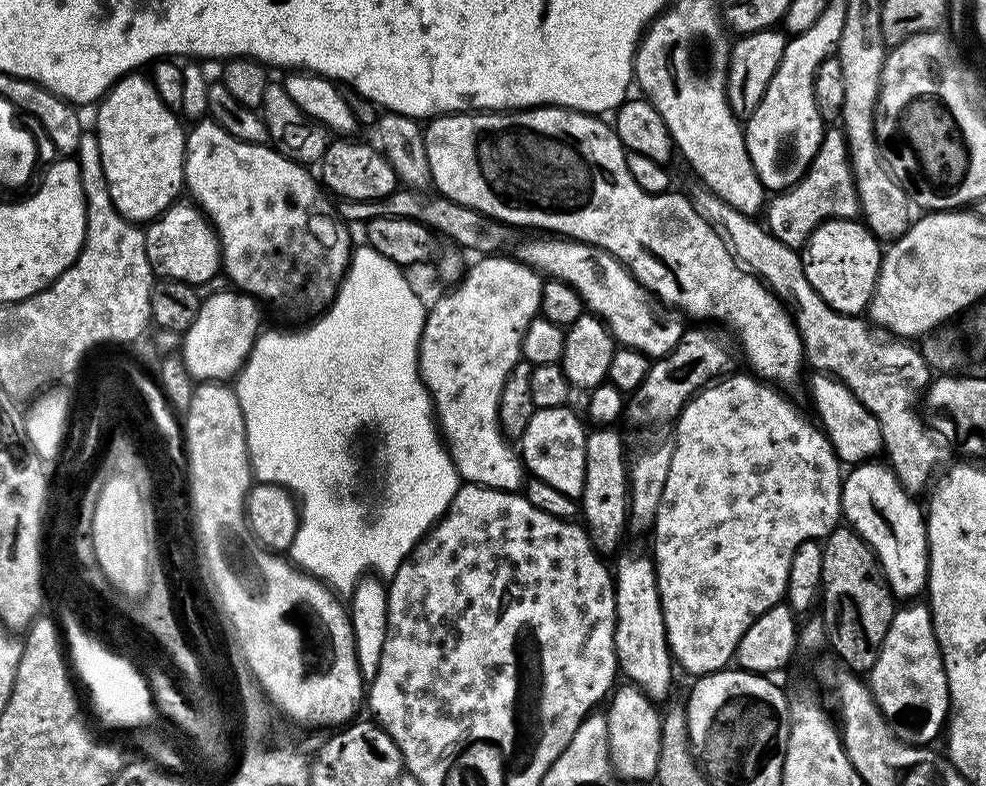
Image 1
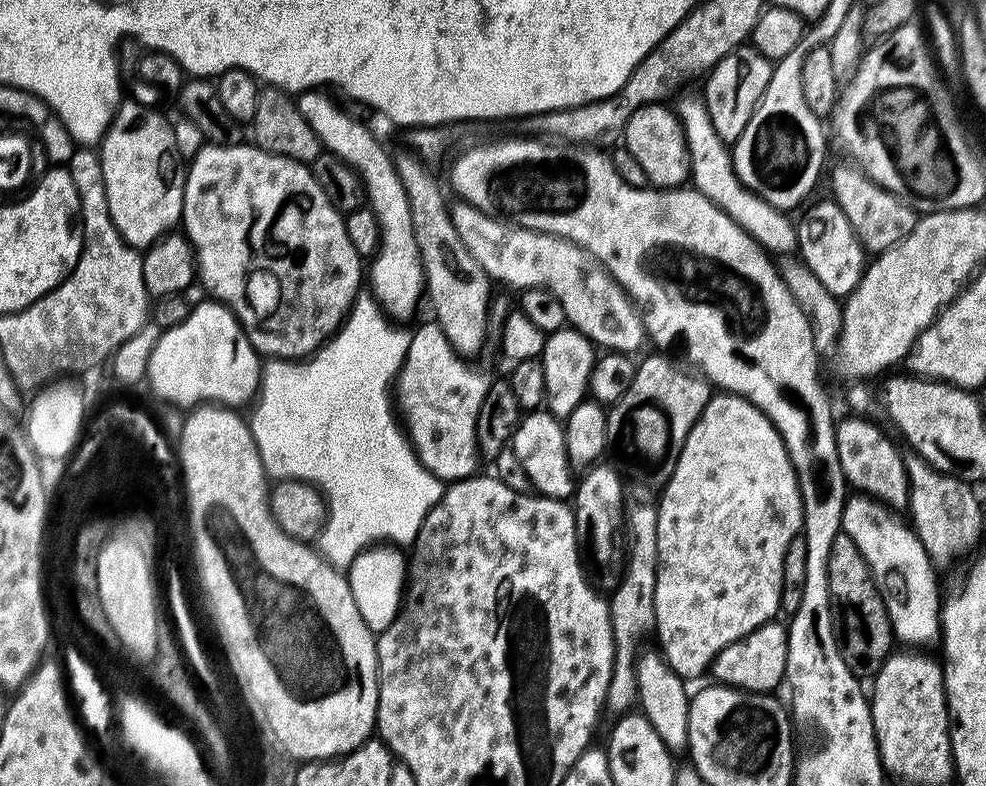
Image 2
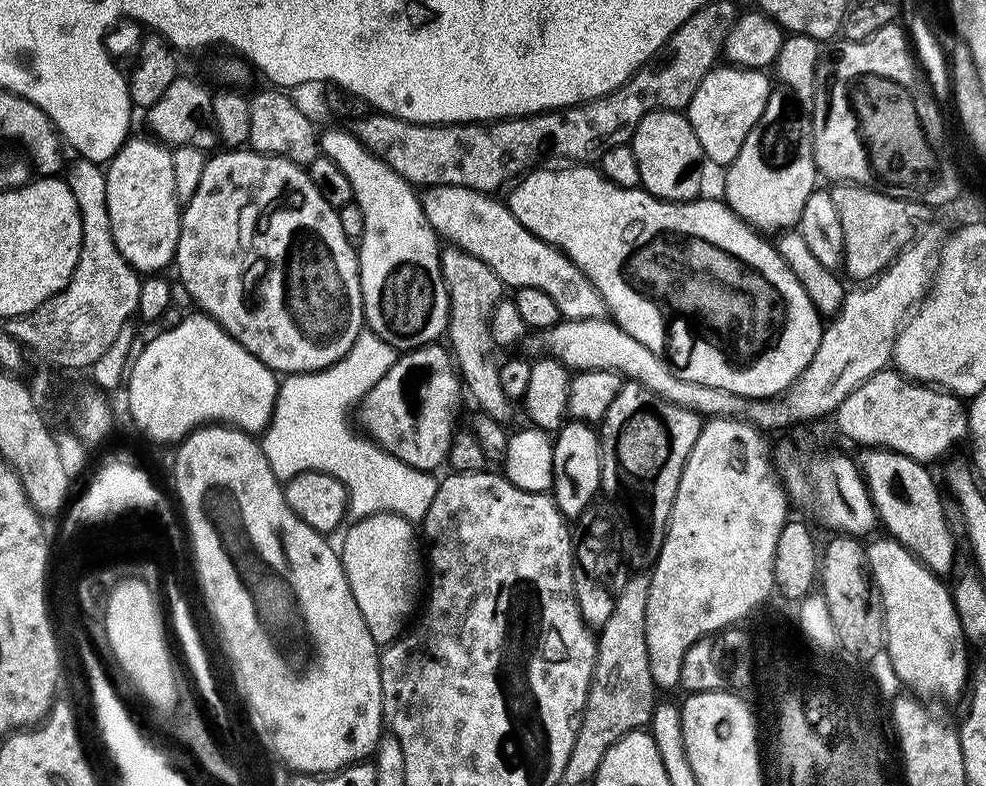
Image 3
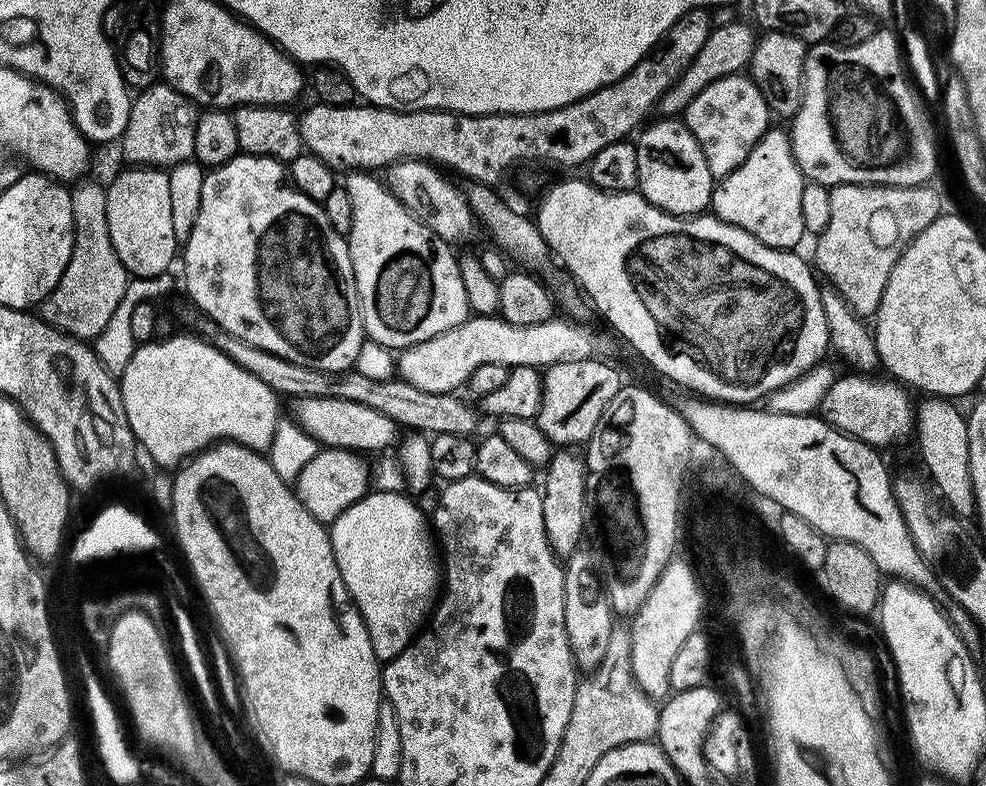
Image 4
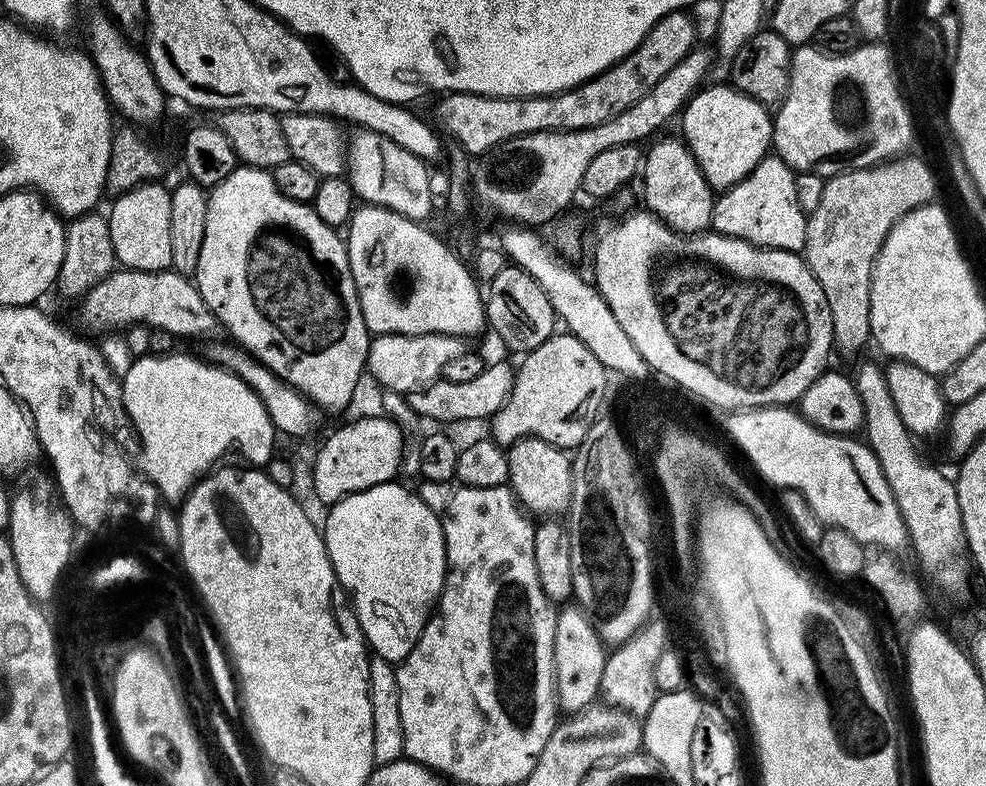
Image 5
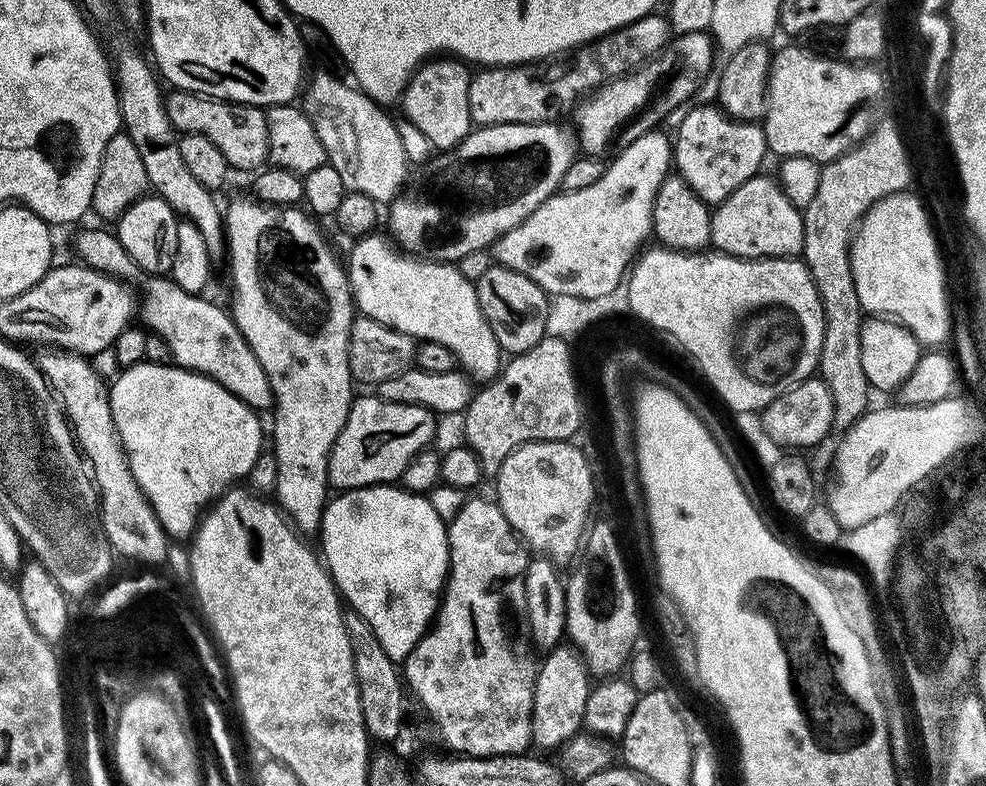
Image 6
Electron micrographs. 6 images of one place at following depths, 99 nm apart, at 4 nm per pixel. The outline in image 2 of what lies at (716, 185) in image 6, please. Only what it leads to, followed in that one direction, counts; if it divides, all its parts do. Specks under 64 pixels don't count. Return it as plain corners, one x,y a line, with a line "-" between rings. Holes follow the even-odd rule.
741,46
726,54
726,58
722,58
713,66
711,72
707,73
703,81
705,84
702,99
708,105
710,118
725,144
735,144
742,130
746,130
746,122
750,122
760,99
764,97
764,91
768,89
773,67
773,61
768,60
758,49

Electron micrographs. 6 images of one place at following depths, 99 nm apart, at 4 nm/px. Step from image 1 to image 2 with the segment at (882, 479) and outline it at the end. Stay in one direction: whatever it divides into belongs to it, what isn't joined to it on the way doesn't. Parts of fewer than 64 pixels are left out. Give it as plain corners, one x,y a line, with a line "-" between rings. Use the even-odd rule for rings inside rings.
852,494
844,501
840,527
868,563
870,575
880,589
883,611
892,623
893,637
904,646
924,646
920,644
932,644
935,640
937,643
942,636
942,595
936,585
937,573
915,531
896,516
899,515
879,500

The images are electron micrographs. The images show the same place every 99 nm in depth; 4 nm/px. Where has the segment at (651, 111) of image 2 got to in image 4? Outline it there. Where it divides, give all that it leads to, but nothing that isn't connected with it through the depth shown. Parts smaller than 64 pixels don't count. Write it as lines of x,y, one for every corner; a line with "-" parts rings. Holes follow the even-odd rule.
653,119
635,137
634,143
638,154
638,191
645,200
649,200
655,208
660,208
672,216
698,216
709,211
714,177
710,174
710,166
706,166
706,154
702,154
702,146
698,146
698,138
694,138
694,134
690,134
683,119

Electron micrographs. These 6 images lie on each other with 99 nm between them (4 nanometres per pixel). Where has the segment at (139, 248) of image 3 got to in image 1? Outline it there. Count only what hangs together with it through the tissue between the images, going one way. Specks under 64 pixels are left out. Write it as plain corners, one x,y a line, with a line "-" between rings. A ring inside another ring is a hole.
129,74
117,80
99,101
94,131
102,150
102,170
106,170
106,182
110,186
110,198
126,219
133,222
151,222
181,199
185,191
184,142
186,128
181,117
167,108
158,98
151,79
144,74

